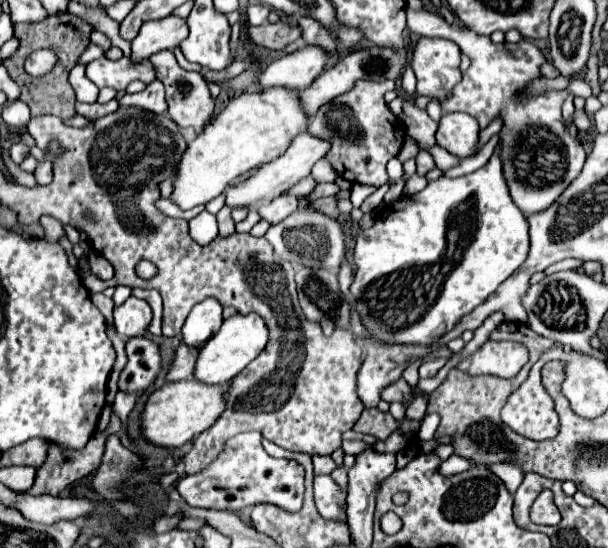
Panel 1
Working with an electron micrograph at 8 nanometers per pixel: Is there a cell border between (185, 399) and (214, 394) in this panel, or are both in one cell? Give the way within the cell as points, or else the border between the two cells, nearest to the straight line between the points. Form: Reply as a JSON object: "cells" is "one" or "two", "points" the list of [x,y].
{"cells":"one","points":[[200,400]]}

